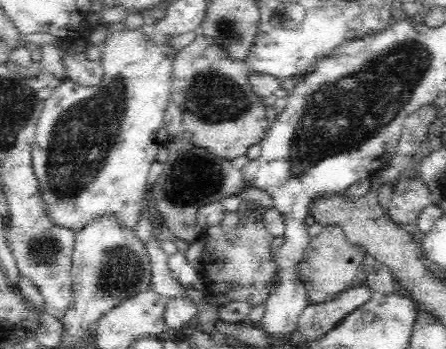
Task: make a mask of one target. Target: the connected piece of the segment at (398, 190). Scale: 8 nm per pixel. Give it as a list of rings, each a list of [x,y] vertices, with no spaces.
[[[416,176],[407,182],[397,182],[387,213],[399,225],[411,228],[421,211],[429,205],[429,188]]]

